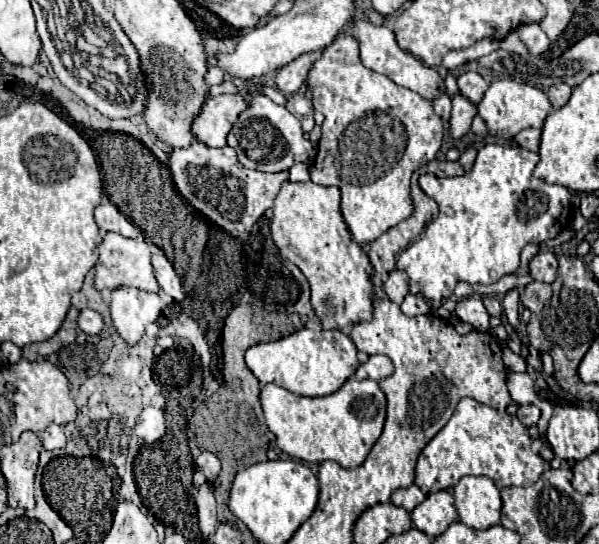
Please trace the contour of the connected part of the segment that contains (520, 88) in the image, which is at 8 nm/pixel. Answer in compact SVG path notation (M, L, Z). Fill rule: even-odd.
M508 78L492 82L482 102L478 104L478 114L484 118L490 134L504 140L514 138L524 128L542 128L544 118L550 114L550 110L552 110L552 104L540 88L528 86L524 82L514 82Z

